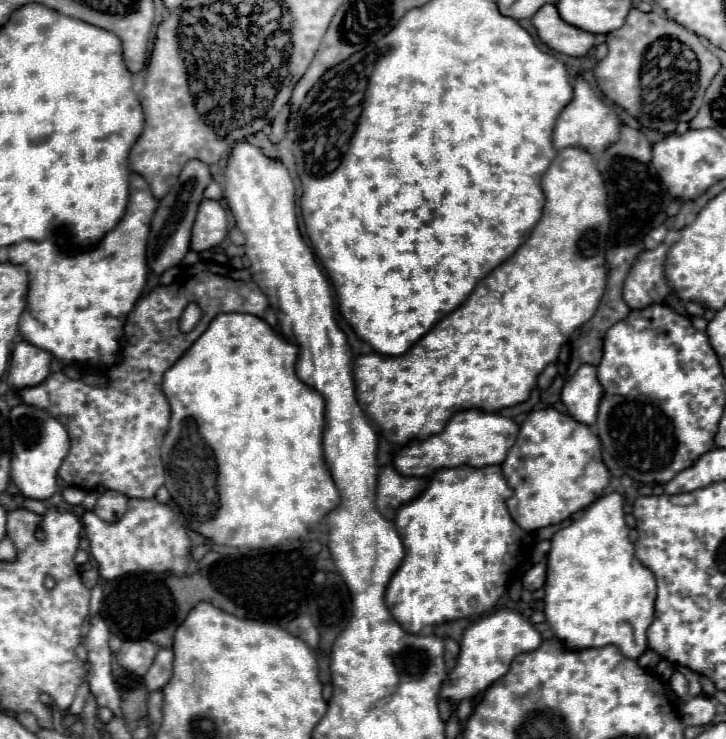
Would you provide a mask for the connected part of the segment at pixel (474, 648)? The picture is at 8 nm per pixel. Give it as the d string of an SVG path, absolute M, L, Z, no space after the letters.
M501 607L477 619L463 633L463 639L459 643L461 651L459 651L455 669L449 673L449 679L443 683L439 697L447 699L451 705L459 705L465 699L473 699L481 695L489 685L493 685L497 679L501 679L509 671L511 661L519 653L533 651L539 645L541 645L541 635L537 633L537 629L521 613L513 609Z

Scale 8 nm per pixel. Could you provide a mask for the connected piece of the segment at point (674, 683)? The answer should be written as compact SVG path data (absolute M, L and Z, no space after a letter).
M675 671L673 675L671 675L671 679L669 679L669 687L675 691L675 695L677 697L687 697L687 679L679 673L679 671Z

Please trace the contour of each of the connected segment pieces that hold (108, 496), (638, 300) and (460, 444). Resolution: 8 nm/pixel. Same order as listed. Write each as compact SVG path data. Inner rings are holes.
M105 491L99 499L97 499L97 505L95 505L95 513L105 519L105 521L117 521L121 519L121 515L125 513L127 509L127 497L121 495L119 491Z
M661 243L657 249L643 251L637 257L623 285L623 301L631 309L663 303L663 299L667 297L669 283L665 283L665 273L663 273L667 251L669 245Z
M477 409L459 411L455 413L445 429L439 435L433 435L423 441L413 441L401 447L393 455L393 465L401 475L407 477L431 477L435 471L445 467L487 467L487 465L501 465L505 461L507 449L513 445L513 439L517 437L519 425L513 419L495 415L495 413L483 413Z

